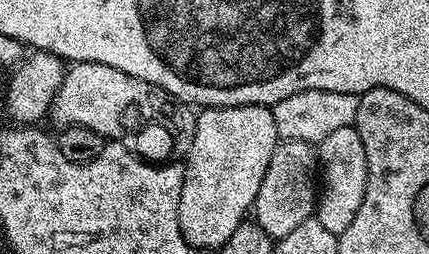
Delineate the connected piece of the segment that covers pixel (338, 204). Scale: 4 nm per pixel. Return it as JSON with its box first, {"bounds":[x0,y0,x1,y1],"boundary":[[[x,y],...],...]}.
{"bounds":[316,125,366,236],"boundary":[[[351,125],[336,129],[324,141],[317,144],[316,154],[320,164],[320,190],[316,195],[316,217],[328,233],[340,236],[344,229],[356,217],[360,210],[360,201],[364,201],[366,188],[366,158],[364,145],[360,142],[360,133]]]}

